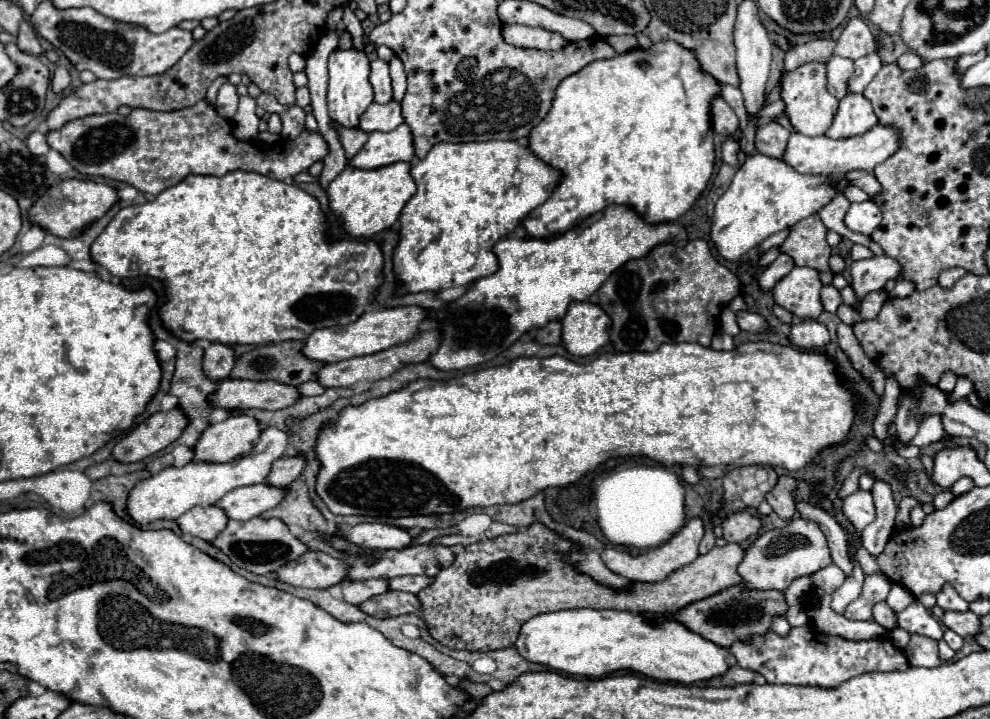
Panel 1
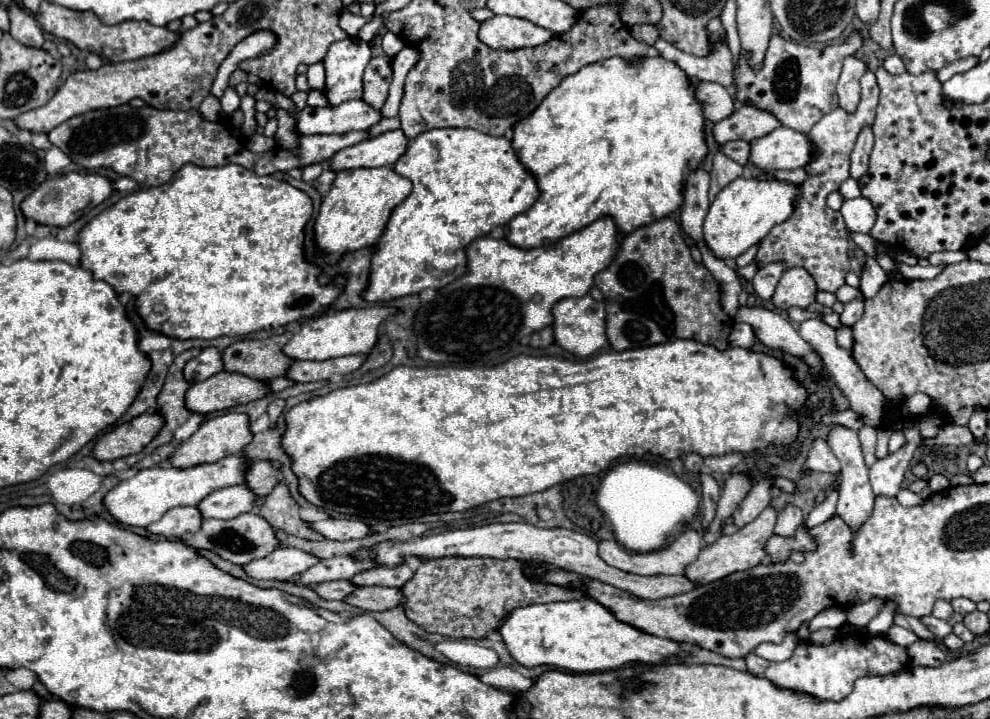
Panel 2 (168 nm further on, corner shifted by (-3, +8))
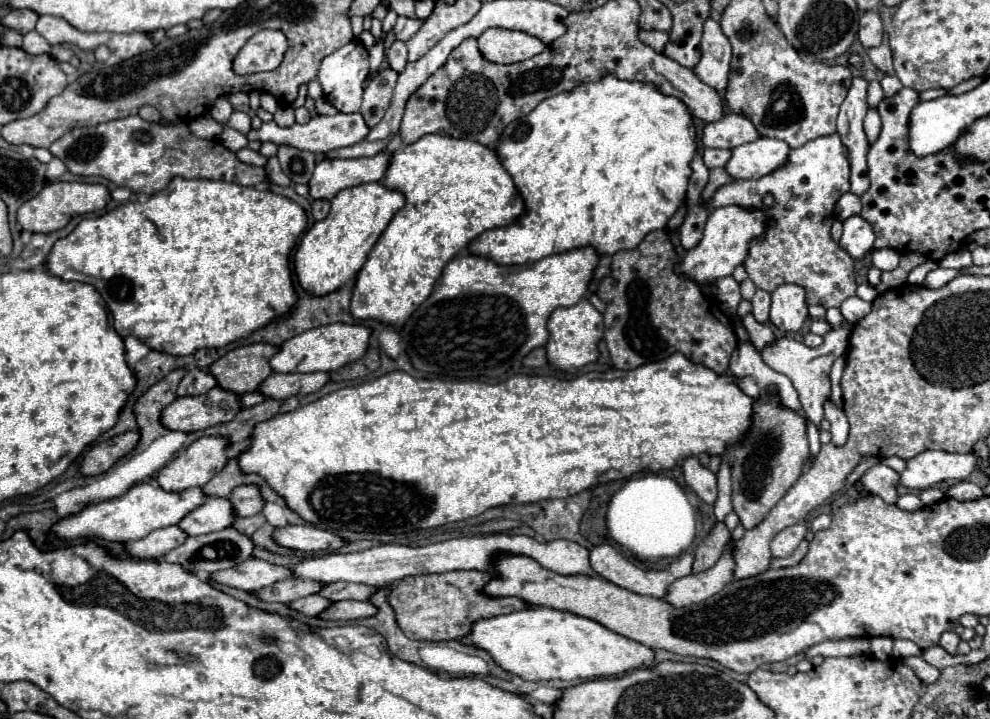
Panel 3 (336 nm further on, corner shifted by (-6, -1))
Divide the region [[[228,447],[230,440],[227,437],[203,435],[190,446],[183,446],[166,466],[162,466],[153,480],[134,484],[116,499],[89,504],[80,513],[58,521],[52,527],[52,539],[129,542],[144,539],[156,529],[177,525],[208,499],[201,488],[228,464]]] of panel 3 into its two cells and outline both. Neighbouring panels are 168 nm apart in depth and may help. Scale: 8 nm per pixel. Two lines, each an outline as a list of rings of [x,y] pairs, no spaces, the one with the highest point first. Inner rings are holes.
[[[203,435],[190,446],[183,446],[182,450],[173,457],[166,466],[162,466],[153,481],[166,491],[184,491],[191,487],[204,487],[212,477],[220,473],[228,464],[226,450],[230,447],[230,440],[222,435]]]
[[[153,480],[134,484],[124,495],[116,497],[116,499],[108,499],[106,501],[89,504],[84,507],[80,513],[58,521],[58,523],[54,524],[54,527],[52,527],[52,539],[66,541],[74,541],[79,538],[81,538],[82,541],[105,539],[112,542],[129,542],[144,539],[151,531],[155,531],[162,527],[168,527],[169,525],[177,525],[188,513],[194,511],[196,507],[200,507],[206,499],[208,499],[208,496],[204,494],[204,491],[200,487],[191,487],[184,491],[175,492],[162,489],[162,487],[158,485],[158,482]]]

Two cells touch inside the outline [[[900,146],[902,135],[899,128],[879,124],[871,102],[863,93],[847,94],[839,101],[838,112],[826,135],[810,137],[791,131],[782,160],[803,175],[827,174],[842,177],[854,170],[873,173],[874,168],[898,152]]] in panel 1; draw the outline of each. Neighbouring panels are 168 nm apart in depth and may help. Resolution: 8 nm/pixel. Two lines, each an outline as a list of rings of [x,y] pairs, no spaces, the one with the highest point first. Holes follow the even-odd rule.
[[[863,93],[847,94],[839,101],[838,112],[825,136],[832,139],[846,139],[864,134],[878,123],[872,104]]]
[[[875,124],[864,134],[846,139],[832,139],[825,135],[803,136],[791,131],[782,160],[794,168],[794,171],[803,175],[827,174],[842,177],[854,170],[873,173],[874,168],[898,152],[900,146],[902,146],[902,135],[899,128],[887,124]]]

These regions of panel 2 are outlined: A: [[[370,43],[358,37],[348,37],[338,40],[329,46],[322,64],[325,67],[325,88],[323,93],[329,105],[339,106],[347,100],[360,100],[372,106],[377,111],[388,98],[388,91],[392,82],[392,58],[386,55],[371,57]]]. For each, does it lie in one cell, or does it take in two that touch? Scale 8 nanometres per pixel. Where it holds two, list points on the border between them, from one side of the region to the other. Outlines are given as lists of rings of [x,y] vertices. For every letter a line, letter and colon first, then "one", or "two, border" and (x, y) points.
A: two, border (371, 57), (362, 73), (362, 98)

